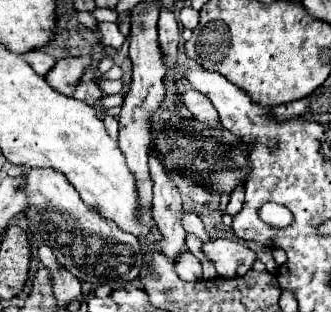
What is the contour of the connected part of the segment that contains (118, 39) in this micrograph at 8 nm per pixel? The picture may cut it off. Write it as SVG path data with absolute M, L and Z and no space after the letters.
M109 22L99 23L99 32L103 34L103 44L105 46L113 46L119 48L125 42L125 36L119 32L117 24L109 24Z

